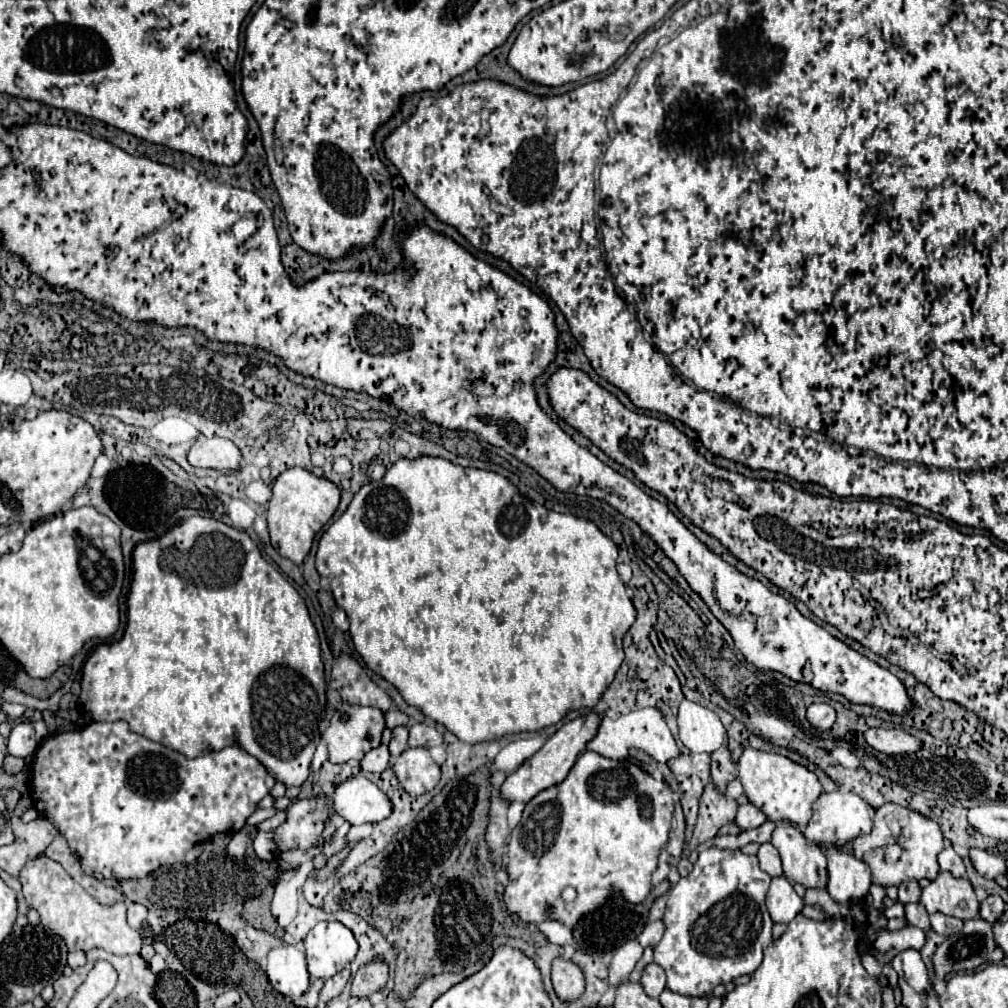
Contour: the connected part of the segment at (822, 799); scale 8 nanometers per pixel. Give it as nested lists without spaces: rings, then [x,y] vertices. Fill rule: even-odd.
[[[841,791],[821,793],[819,799],[813,803],[813,817],[803,831],[803,837],[811,843],[817,843],[819,847],[825,847],[825,849],[843,847],[851,839],[871,833],[871,825],[873,825],[871,819],[873,819],[873,807],[869,803],[865,803],[859,795],[841,793]]]

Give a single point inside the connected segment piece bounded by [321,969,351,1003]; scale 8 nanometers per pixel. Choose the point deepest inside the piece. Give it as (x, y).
(334, 986)

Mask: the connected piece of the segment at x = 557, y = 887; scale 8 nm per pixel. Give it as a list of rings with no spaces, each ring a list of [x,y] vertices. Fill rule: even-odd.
[[[593,751],[581,753],[563,783],[553,785],[553,787],[541,791],[539,795],[535,795],[535,797],[525,805],[521,821],[519,821],[517,827],[511,831],[509,851],[507,851],[507,859],[509,859],[509,861],[507,861],[507,865],[505,865],[505,871],[507,871],[507,875],[509,875],[509,885],[507,885],[505,891],[503,891],[503,903],[507,905],[509,913],[517,915],[523,923],[535,923],[535,925],[537,925],[537,923],[541,923],[541,921],[555,919],[555,921],[561,921],[563,925],[575,929],[581,917],[585,917],[585,915],[601,909],[601,907],[607,903],[607,899],[611,899],[611,897],[619,897],[619,899],[623,899],[623,901],[627,901],[627,903],[639,905],[639,903],[649,895],[649,891],[651,891],[651,875],[653,875],[653,871],[657,869],[657,857],[659,857],[661,849],[665,847],[665,843],[667,843],[667,839],[669,839],[669,827],[671,827],[671,819],[673,819],[673,797],[671,797],[671,795],[673,795],[673,791],[671,791],[671,787],[669,787],[665,781],[653,779],[647,771],[643,771],[641,767],[637,767],[637,765],[631,763],[631,761],[611,761],[611,759],[607,759],[607,757],[595,755]],[[569,885],[575,887],[575,891],[577,891],[577,899],[575,899],[573,903],[565,903],[565,901],[561,899],[561,891],[563,891],[565,887],[569,887]]]

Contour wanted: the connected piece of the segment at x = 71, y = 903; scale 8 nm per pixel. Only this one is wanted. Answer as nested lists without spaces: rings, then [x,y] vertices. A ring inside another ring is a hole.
[[[37,855],[25,861],[25,865],[19,871],[19,881],[21,881],[21,891],[25,901],[29,903],[29,909],[35,909],[41,915],[41,925],[55,937],[61,937],[67,945],[69,951],[89,951],[93,947],[101,947],[105,951],[111,951],[115,955],[129,955],[129,953],[140,953],[143,938],[137,929],[129,927],[125,921],[125,903],[117,905],[99,905],[77,881],[71,879],[71,875],[61,867],[61,863],[49,859],[47,855]]]

